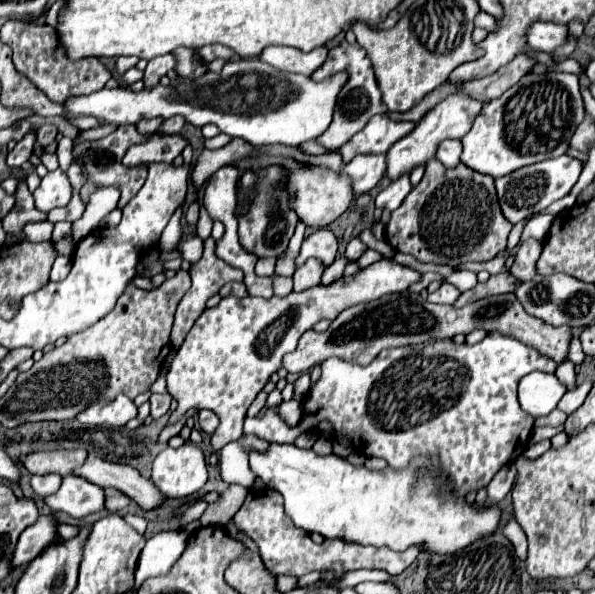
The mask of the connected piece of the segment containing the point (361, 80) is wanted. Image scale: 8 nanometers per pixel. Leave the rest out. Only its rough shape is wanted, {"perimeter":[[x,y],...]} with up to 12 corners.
{"perimeter":[[340,42],[312,74],[320,82],[346,70],[350,82],[334,120],[316,138],[340,148],[376,114],[386,114],[368,54]]}

